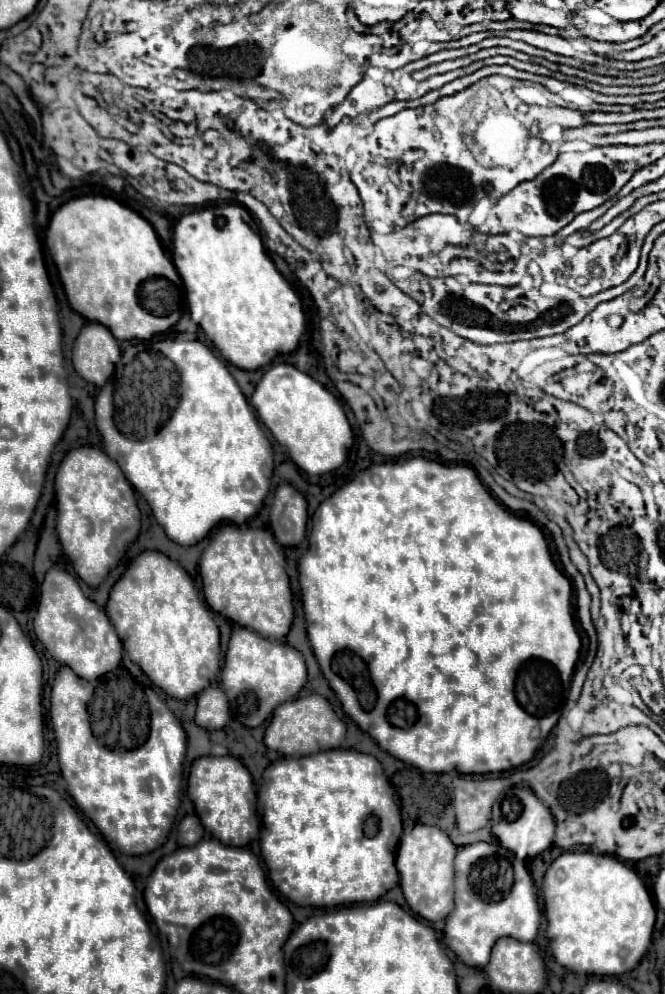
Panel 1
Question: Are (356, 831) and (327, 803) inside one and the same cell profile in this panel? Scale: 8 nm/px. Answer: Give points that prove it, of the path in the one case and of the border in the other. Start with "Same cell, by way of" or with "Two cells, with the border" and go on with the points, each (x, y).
Same cell, by way of (355, 831)

